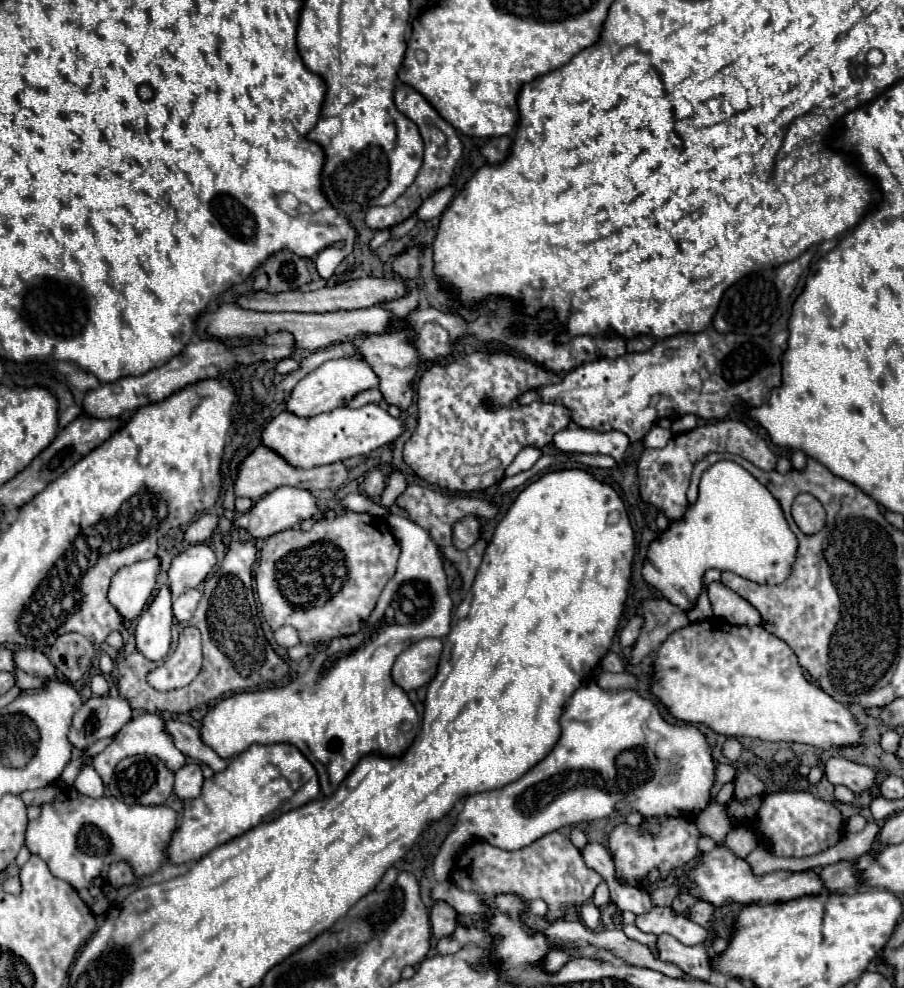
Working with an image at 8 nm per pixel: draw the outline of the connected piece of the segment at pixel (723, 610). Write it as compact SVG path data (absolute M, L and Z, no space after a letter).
M711 583L709 589L711 589L709 601L713 605L713 613L719 619L731 625L749 625L749 627L761 623L761 615L757 613L757 609L753 609L749 601L727 589L723 583Z

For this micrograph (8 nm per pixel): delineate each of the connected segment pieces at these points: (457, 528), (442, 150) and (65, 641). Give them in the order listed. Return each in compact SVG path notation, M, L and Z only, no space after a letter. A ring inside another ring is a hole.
M473 515L461 517L455 525L453 525L453 543L457 545L457 549L469 549L481 535L481 525L479 519Z
M399 83L397 89L395 89L395 105L397 109L407 115L421 131L421 137L423 137L423 143L425 143L425 157L423 157L423 165L413 181L413 185L391 205L385 205L385 207L371 207L365 215L365 223L367 227L375 229L375 231L381 231L381 229L389 229L389 227L395 227L399 225L401 221L405 221L407 217L411 217L419 205L431 195L435 193L437 189L443 189L445 185L451 183L451 177L455 173L455 167L457 167L457 161L461 159L463 155L463 143L457 135L457 131L431 107L431 103L421 95L417 93L413 87L405 85L405 83Z
M65 633L57 637L51 645L49 659L71 683L79 681L83 675L89 673L91 661L95 655L95 647L79 633Z

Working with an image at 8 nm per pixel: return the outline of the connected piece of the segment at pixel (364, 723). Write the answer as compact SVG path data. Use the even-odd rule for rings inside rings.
M389 515L389 525L401 547L401 557L397 573L383 589L365 627L361 627L355 635L333 639L323 651L319 651L313 657L309 671L297 675L287 685L257 693L237 693L217 703L203 719L201 739L221 759L231 759L237 753L249 749L253 743L291 743L297 749L301 749L305 757L311 757L309 761L317 769L321 791L323 795L329 795L351 773L351 769L357 765L361 757L369 753L393 757L405 753L405 749L411 745L413 737L419 733L419 715L411 705L407 693L393 683L391 667L397 655L403 653L411 643L421 641L425 637L445 637L449 633L453 603L447 589L447 575L443 571L441 553L429 537L429 533L401 515Z

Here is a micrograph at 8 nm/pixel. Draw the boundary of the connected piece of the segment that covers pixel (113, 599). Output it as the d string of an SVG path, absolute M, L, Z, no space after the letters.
M153 557L147 561L137 561L133 565L121 567L113 575L107 599L125 621L135 619L147 605L155 589L159 565L161 559Z

